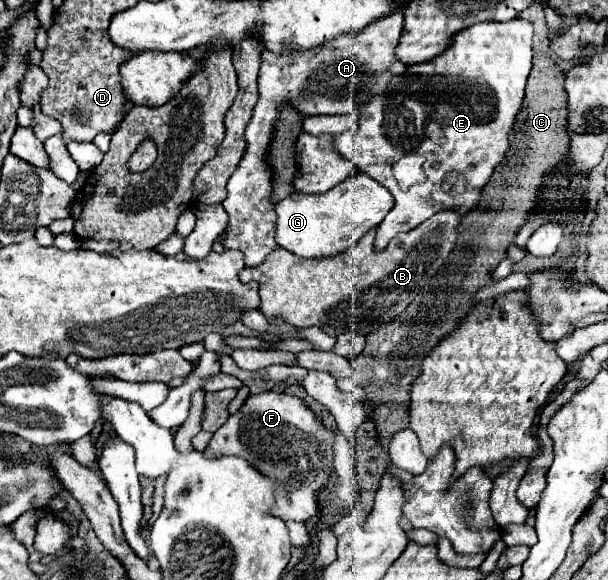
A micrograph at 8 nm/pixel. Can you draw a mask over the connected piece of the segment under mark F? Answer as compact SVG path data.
M261 392L249 396L243 408L237 414L231 414L227 422L213 434L205 456L219 458L219 456L239 456L245 458L253 468L261 474L269 476L275 488L275 504L273 514L285 522L307 522L319 512L319 494L327 488L329 474L333 472L333 442L337 430L331 430L315 416L315 412L303 404L303 400L285 394L285 392Z

